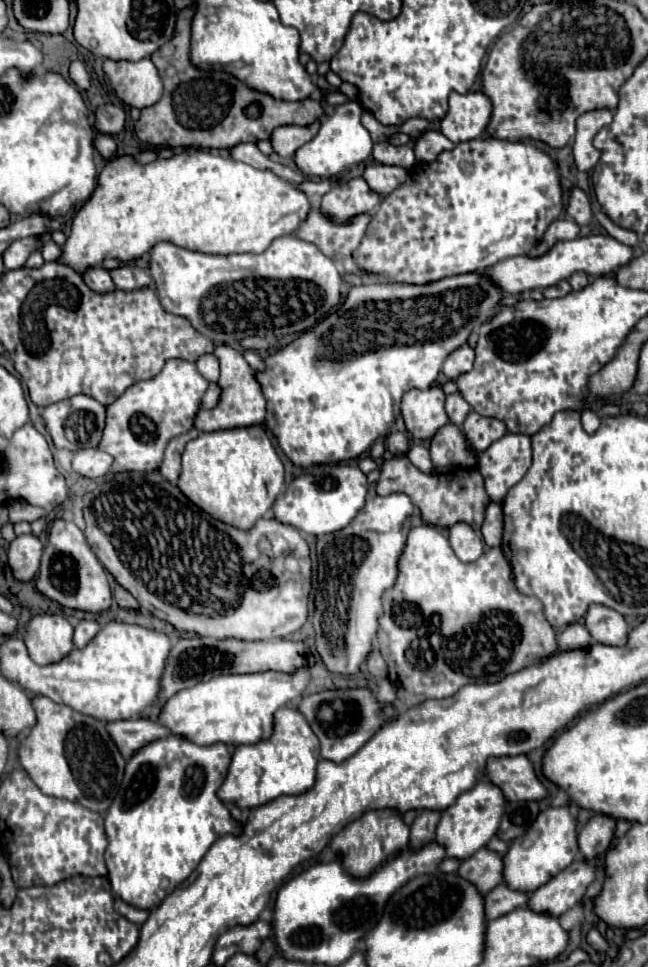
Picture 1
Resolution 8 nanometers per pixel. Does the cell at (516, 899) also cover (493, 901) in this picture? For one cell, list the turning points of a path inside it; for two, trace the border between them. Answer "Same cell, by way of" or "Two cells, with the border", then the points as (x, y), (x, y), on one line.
Same cell, by way of (500, 894)

